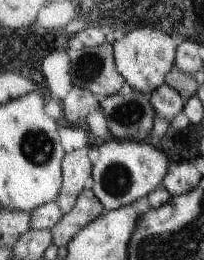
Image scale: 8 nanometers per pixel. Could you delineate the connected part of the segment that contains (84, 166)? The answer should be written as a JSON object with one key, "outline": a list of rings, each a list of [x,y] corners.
{"outline":[[[88,145],[85,148],[68,153],[67,159],[64,160],[65,182],[58,203],[63,207],[66,214],[74,209],[80,194],[88,185],[88,179],[93,177],[95,153],[96,151]]]}

